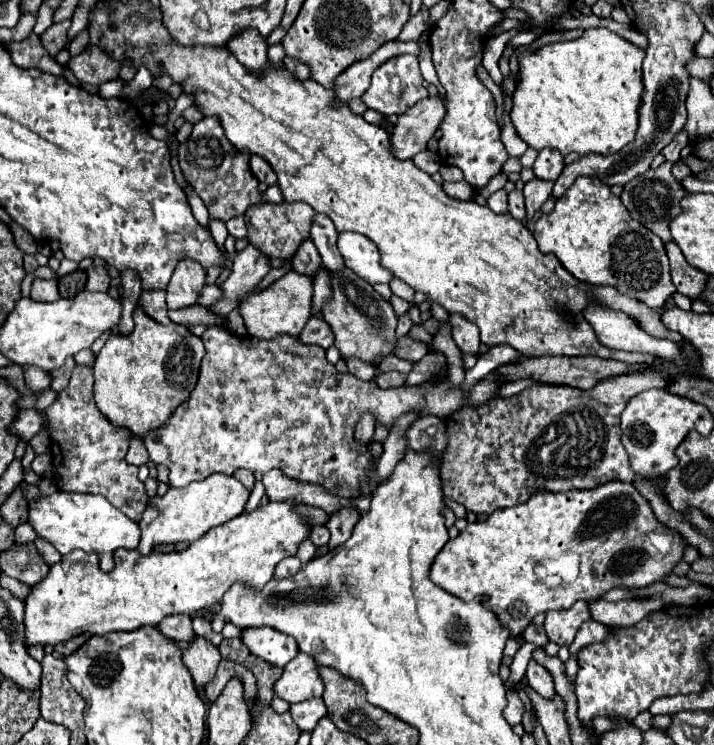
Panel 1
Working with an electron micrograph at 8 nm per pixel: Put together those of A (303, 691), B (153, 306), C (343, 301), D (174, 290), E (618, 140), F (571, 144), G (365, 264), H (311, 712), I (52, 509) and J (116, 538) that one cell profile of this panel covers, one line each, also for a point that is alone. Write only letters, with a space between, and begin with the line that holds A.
A
B
C
D
E F
G
H
I J

